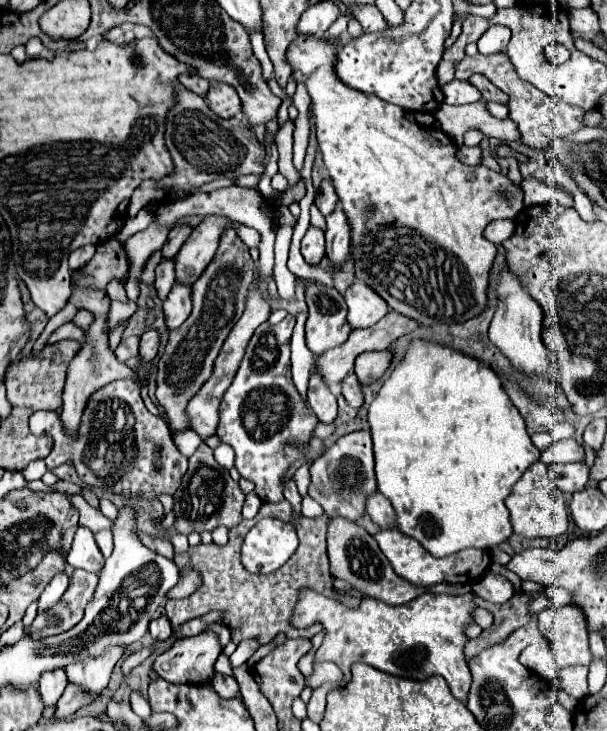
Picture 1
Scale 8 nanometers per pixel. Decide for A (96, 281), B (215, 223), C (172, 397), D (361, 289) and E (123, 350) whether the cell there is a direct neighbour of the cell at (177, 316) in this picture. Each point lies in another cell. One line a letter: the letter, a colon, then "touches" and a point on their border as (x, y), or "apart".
A: apart
B: touches (183, 284)
C: touches (190, 311)
D: apart
E: apart

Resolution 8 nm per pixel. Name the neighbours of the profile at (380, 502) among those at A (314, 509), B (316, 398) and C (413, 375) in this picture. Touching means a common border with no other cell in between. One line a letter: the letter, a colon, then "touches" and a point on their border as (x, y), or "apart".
A: apart
B: apart
C: touches (391, 505)

